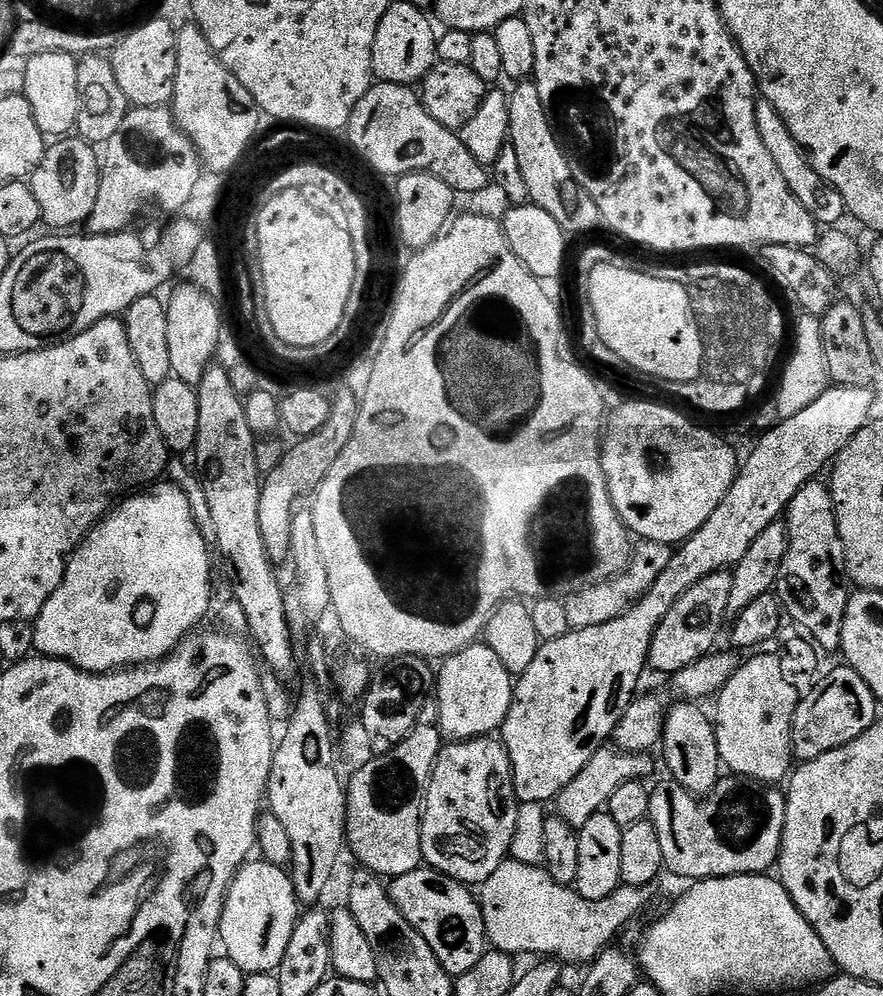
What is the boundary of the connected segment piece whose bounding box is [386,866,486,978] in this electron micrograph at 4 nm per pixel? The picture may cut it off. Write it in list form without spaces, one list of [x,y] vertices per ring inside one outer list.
[[[421,866],[410,870],[410,874],[395,877],[386,889],[402,918],[406,918],[422,938],[426,938],[430,950],[434,950],[438,962],[449,976],[461,976],[466,974],[466,970],[478,966],[486,951],[484,919],[479,899],[473,893],[471,896],[465,885],[434,868]]]

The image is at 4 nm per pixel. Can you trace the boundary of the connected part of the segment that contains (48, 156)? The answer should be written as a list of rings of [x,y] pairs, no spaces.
[[[64,138],[45,151],[44,156],[40,159],[40,164],[34,169],[30,177],[32,193],[34,198],[38,198],[40,207],[41,221],[52,230],[72,230],[75,224],[83,225],[88,219],[90,210],[94,206],[94,198],[98,194],[98,182],[100,181],[100,161],[98,152],[93,145],[88,144],[85,140],[79,138]]]

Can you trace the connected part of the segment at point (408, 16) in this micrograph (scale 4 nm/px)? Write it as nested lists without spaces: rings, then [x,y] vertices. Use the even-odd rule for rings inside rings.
[[[394,2],[386,10],[382,22],[378,22],[372,47],[372,75],[377,81],[412,86],[428,75],[429,70],[437,63],[438,39],[438,32],[432,29],[433,21],[430,16],[428,21],[428,16],[425,9],[416,8],[410,2]]]

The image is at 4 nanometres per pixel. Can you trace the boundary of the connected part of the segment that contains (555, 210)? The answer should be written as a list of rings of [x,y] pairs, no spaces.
[[[520,82],[511,89],[508,105],[510,106],[510,130],[508,139],[514,153],[518,156],[522,179],[526,182],[526,190],[531,203],[536,204],[550,218],[558,222],[563,231],[572,234],[582,234],[599,227],[601,223],[598,206],[572,177],[570,166],[550,130],[550,122],[546,118],[546,110],[542,106],[542,98],[538,98],[535,83]]]

